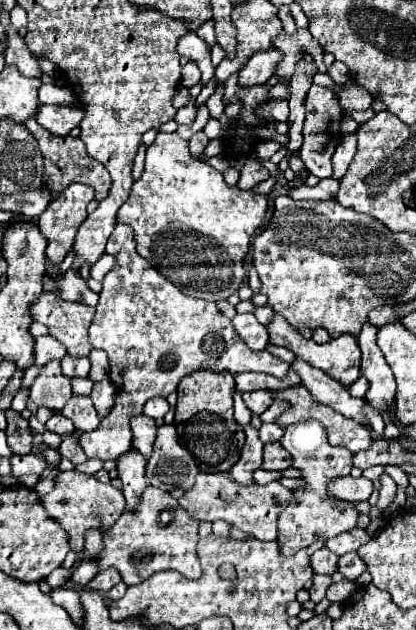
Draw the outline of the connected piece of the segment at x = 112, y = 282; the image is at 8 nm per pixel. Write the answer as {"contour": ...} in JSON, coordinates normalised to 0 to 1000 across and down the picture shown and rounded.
{"contour":[[[279,357],[255,402],[279,408],[279,421],[250,440],[231,500],[212,522],[216,544],[250,554],[264,570],[264,602],[284,614],[279,643],[264,659],[226,681],[192,694],[212,729],[284,729],[317,706],[313,662],[341,659],[346,640],[365,630],[404,630],[423,621],[433,602],[476,586],[505,589],[630,589],[668,602],[692,598],[697,579],[644,557],[606,557],[572,535],[558,510],[534,503],[519,481],[438,468],[438,462],[394,443],[327,398],[322,370],[303,357]]]}

